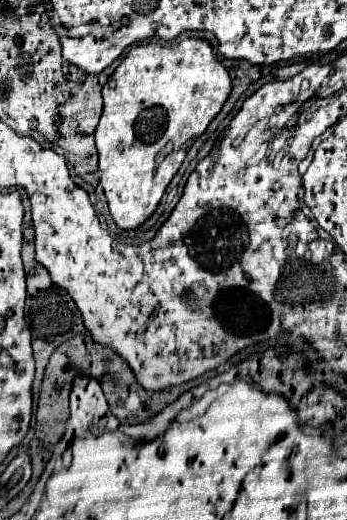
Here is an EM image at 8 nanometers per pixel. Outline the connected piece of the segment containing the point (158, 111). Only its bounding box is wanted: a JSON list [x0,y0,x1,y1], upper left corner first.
[95,39,231,229]

